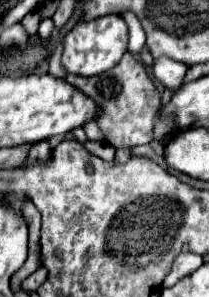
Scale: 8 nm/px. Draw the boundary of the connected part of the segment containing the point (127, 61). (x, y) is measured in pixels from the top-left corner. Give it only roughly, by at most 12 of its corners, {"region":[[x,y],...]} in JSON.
{"region":[[130,53],[110,71],[66,75],[100,107],[104,141],[154,139],[162,97]]}

